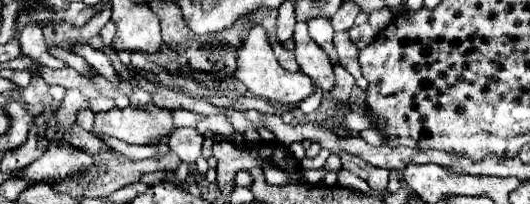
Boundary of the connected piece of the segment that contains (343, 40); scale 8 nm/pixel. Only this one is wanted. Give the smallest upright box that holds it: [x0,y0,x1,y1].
[333,32,362,79]

